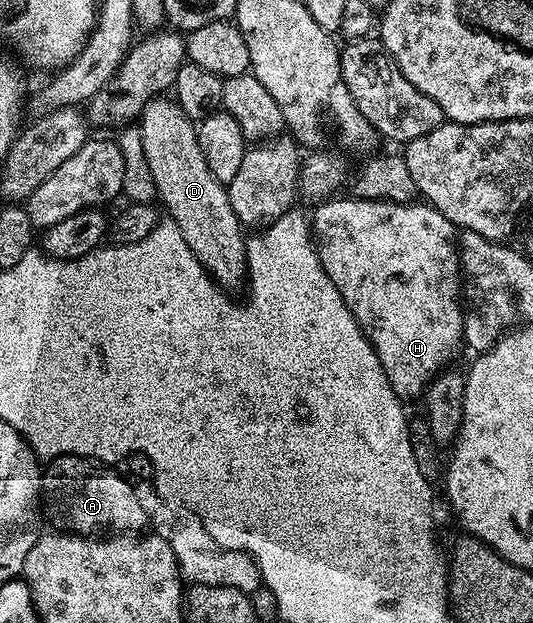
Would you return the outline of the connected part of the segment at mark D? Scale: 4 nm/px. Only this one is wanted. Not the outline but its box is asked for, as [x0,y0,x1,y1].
[137,96,247,292]

